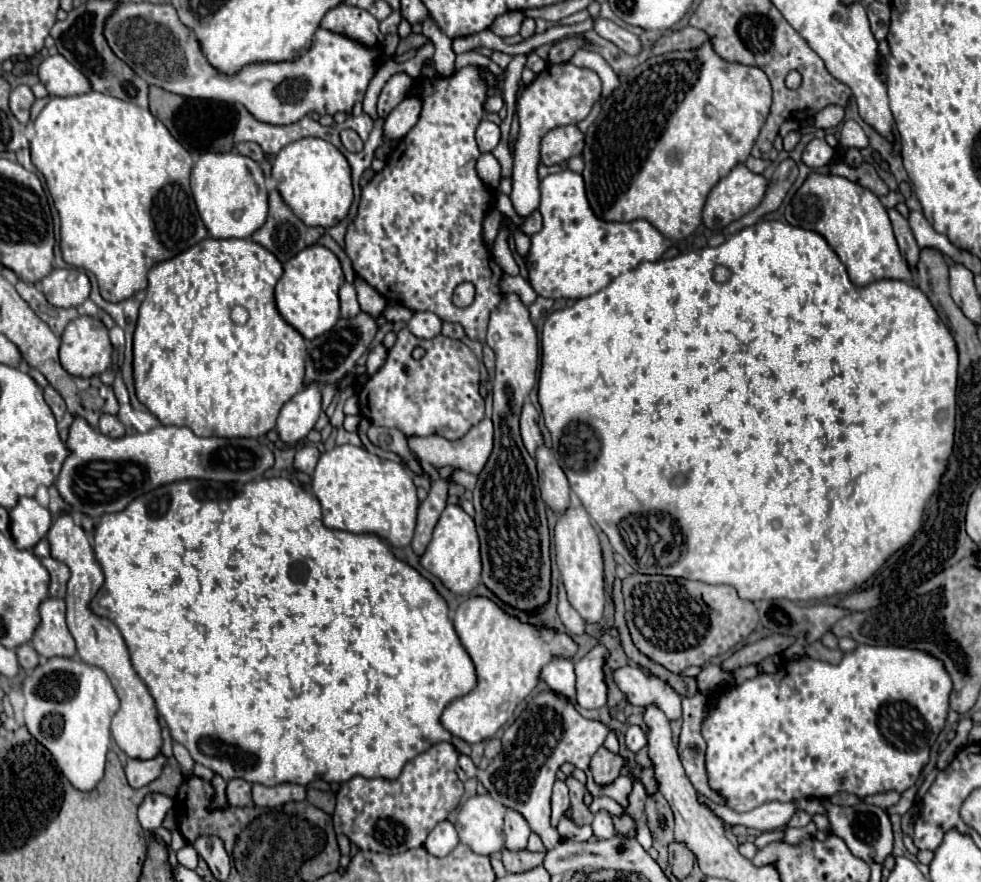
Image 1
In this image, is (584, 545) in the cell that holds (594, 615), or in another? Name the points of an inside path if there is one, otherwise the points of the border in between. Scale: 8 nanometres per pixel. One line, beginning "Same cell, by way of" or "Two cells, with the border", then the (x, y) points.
Same cell, by way of (585, 582)

